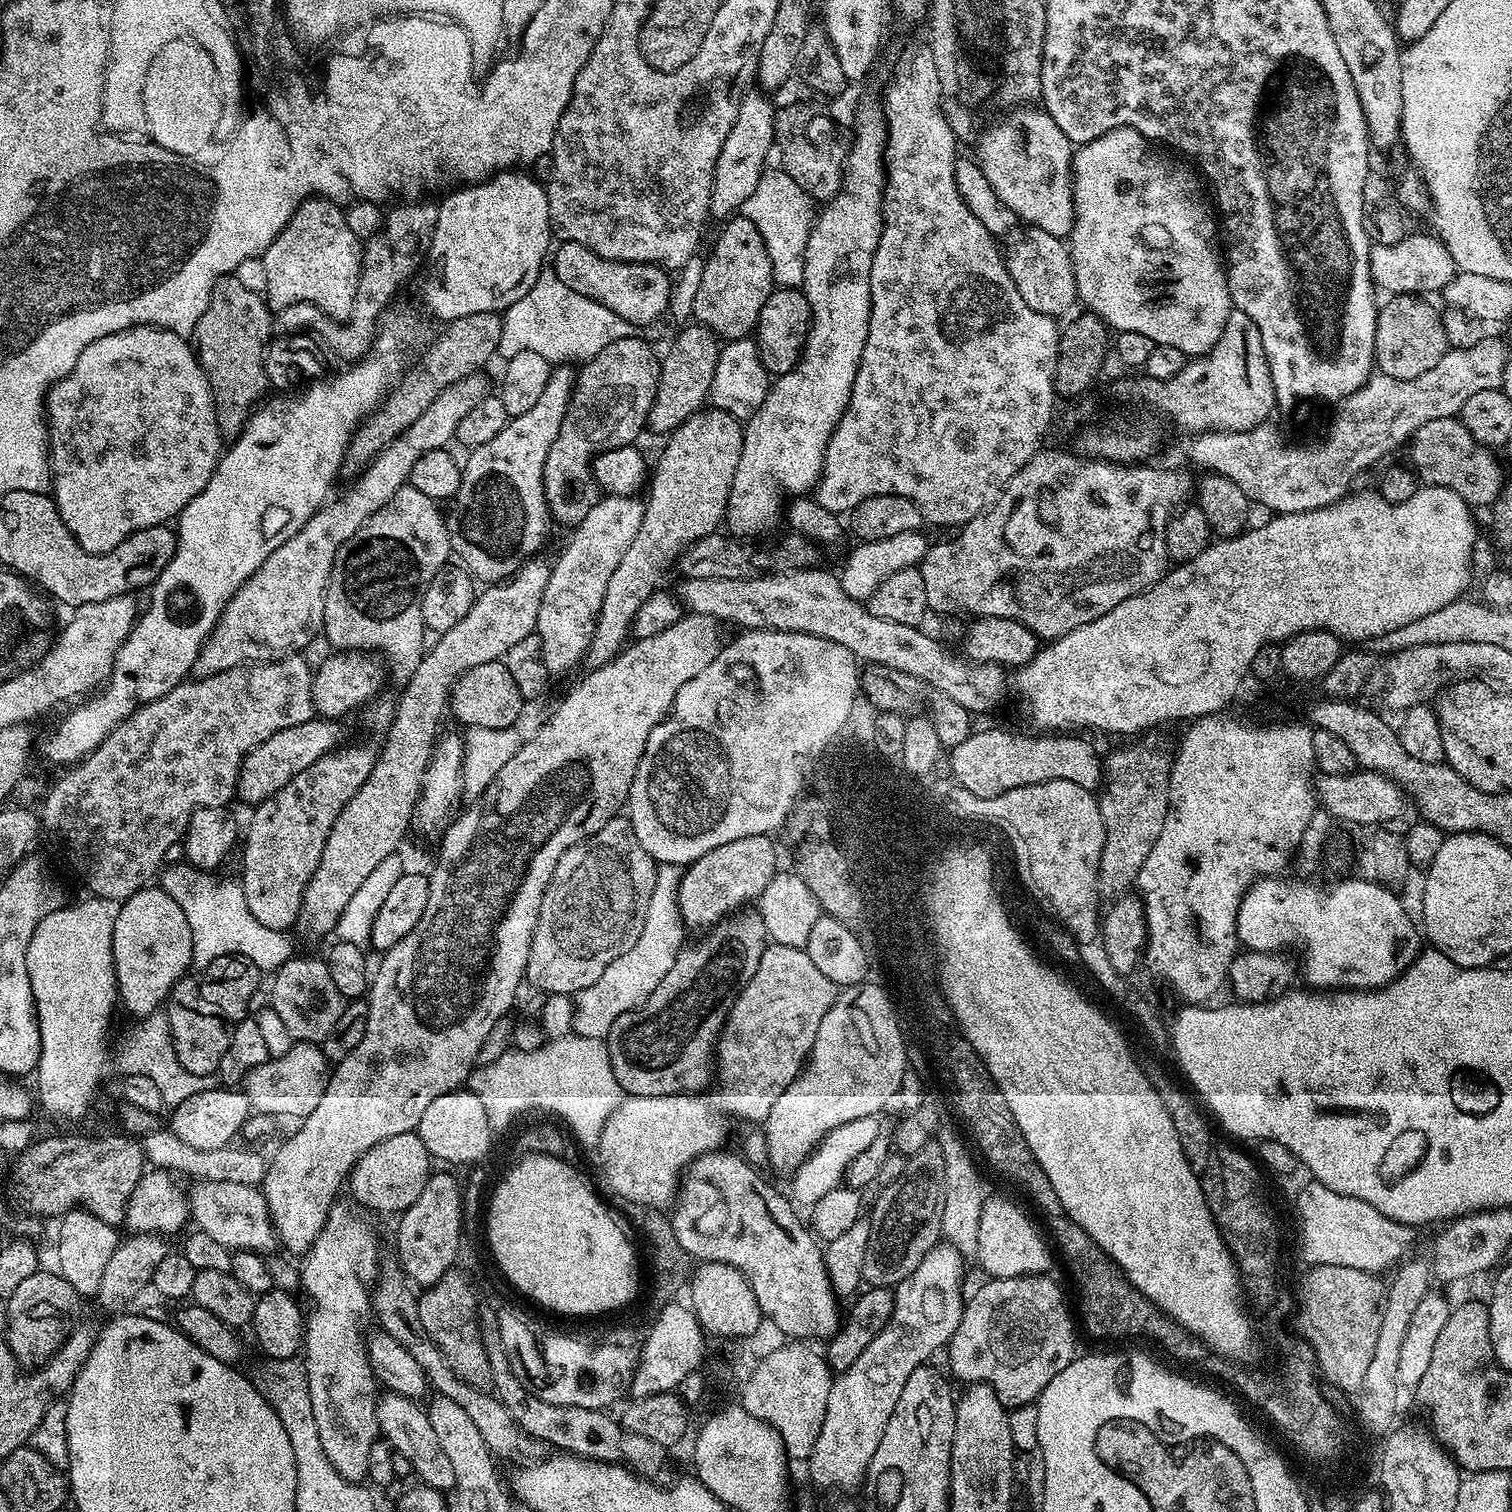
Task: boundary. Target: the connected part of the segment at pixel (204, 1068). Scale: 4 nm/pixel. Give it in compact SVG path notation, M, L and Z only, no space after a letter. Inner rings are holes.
M183 978L177 981L167 998L168 1033L172 1036L172 1045L182 1067L190 1074L210 1076L219 1073L222 1054L226 1054L226 1046L230 1046L230 1024L218 1015L206 998L202 998L193 981L191 984L189 980Z

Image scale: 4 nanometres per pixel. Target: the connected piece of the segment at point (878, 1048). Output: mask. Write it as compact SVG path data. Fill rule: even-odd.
M873 982L853 984L837 995L836 1001L826 1010L818 1022L818 1032L812 1043L812 1051L806 1067L793 1084L774 1102L762 1131L768 1147L770 1168L776 1172L792 1174L813 1151L814 1145L824 1139L828 1132L854 1119L875 1117L880 1107L901 1088L908 1068L904 1035L900 1031L896 1009L891 995Z

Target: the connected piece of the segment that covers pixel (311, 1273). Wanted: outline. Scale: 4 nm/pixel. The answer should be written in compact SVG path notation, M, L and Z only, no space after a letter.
M352 1198L344 1199L337 1199L332 1205L318 1238L314 1238L311 1248L303 1257L304 1265L298 1268L303 1291L308 1291L312 1299L312 1313L307 1313L304 1326L302 1363L308 1371L310 1406L314 1410L322 1450L326 1450L326 1458L330 1458L334 1470L338 1470L342 1478L358 1484L368 1480L370 1448L381 1435L376 1417L378 1385L370 1366L365 1333L360 1333L360 1319L370 1312L370 1285L381 1263L380 1236L372 1221L373 1213Z

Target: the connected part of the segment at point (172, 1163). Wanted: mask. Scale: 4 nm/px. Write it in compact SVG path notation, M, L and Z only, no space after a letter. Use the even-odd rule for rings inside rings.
M157 1130L142 1140L144 1155L149 1165L172 1171L176 1174L193 1176L193 1181L213 1180L214 1182L238 1182L251 1185L263 1185L264 1175L268 1169L268 1160L248 1148L229 1146L218 1150L194 1150L194 1146L186 1146L182 1138L178 1138L170 1130Z

